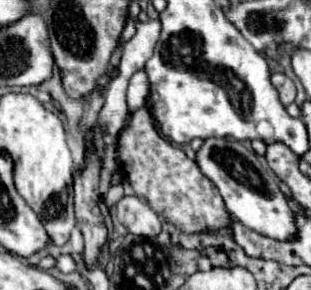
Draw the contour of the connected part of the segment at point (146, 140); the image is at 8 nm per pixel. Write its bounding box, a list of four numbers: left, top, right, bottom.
[119,107,229,233]

